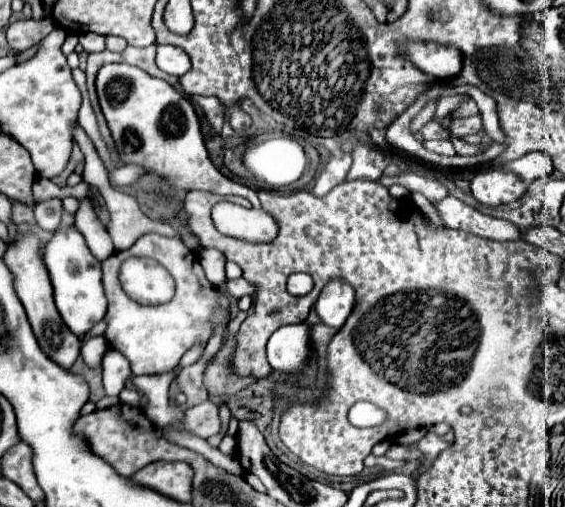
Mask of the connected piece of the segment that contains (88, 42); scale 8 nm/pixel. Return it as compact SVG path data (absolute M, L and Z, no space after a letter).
M87 33L87 35L81 35L81 45L87 53L99 53L105 49L105 39L101 35Z

